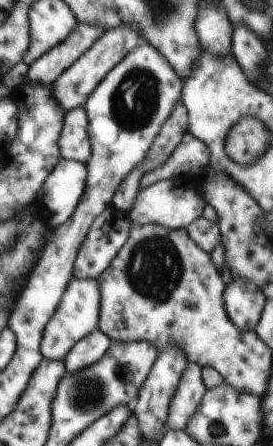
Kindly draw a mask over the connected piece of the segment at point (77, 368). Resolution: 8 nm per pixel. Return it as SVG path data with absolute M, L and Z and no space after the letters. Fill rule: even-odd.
M96 328L69 351L64 360L66 373L77 374L96 365L105 356L109 345L110 338Z

